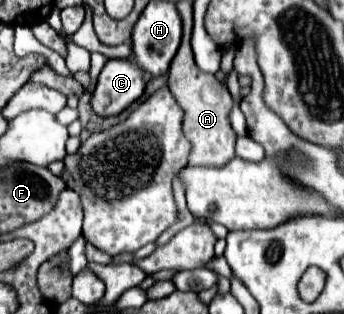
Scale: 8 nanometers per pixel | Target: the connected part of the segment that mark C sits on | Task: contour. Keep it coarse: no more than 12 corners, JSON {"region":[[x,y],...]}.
{"region":[[109,60],[91,94],[101,118],[117,116],[143,90],[133,60]]}

